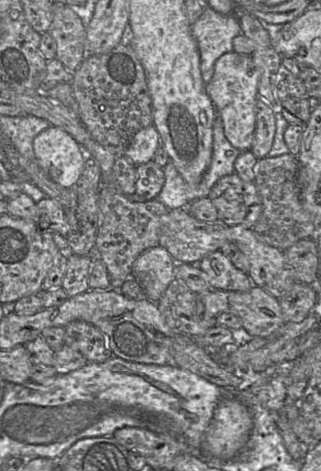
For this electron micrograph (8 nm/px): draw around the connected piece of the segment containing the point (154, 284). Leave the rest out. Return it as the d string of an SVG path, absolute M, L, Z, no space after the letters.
M161 246L148 248L135 259L131 275L138 281L148 300L155 303L159 301L175 279L175 263L169 252Z

